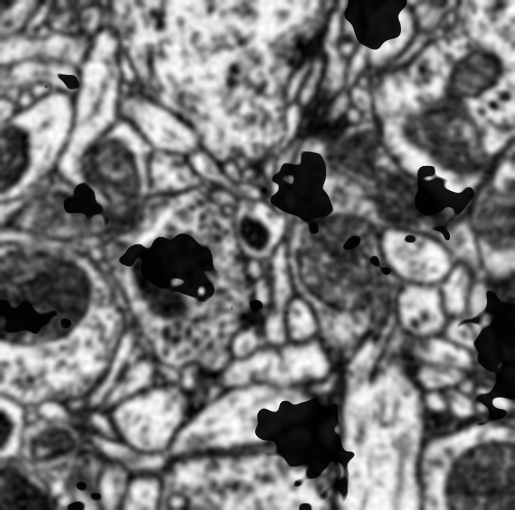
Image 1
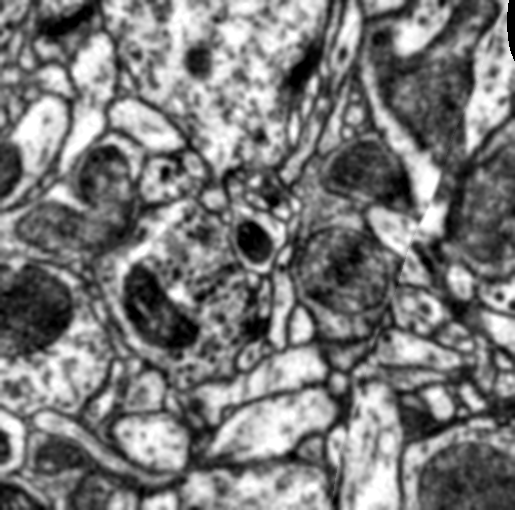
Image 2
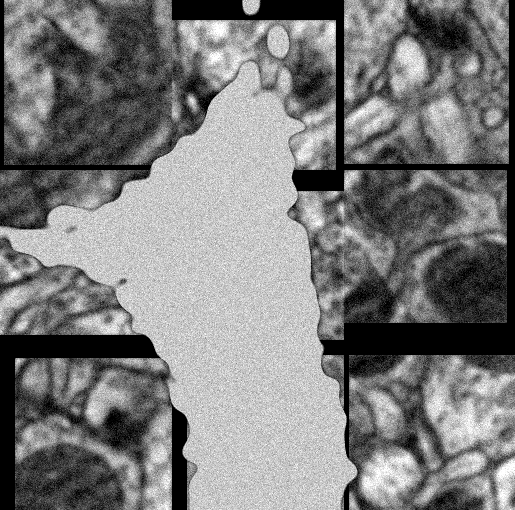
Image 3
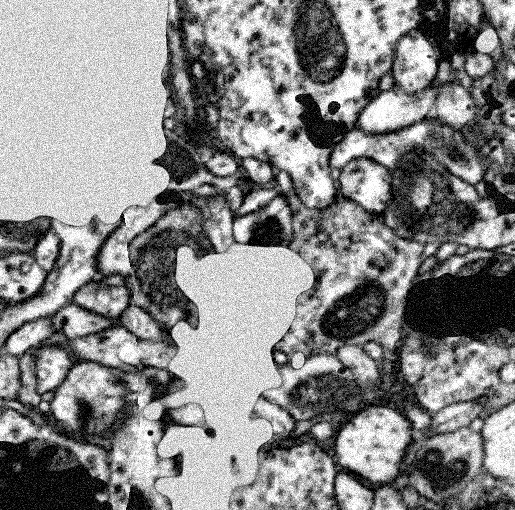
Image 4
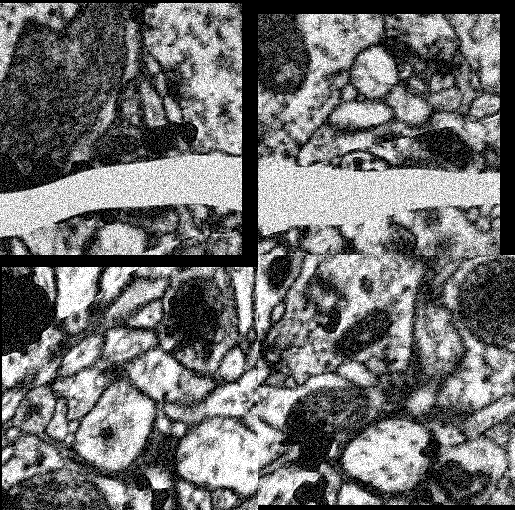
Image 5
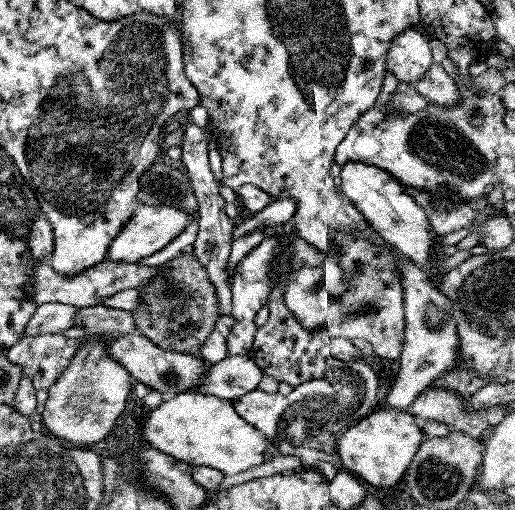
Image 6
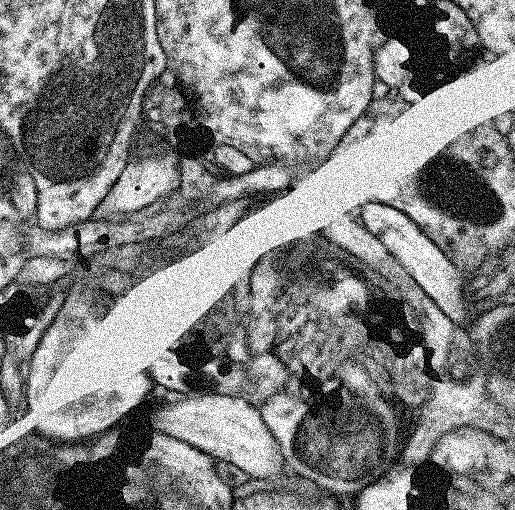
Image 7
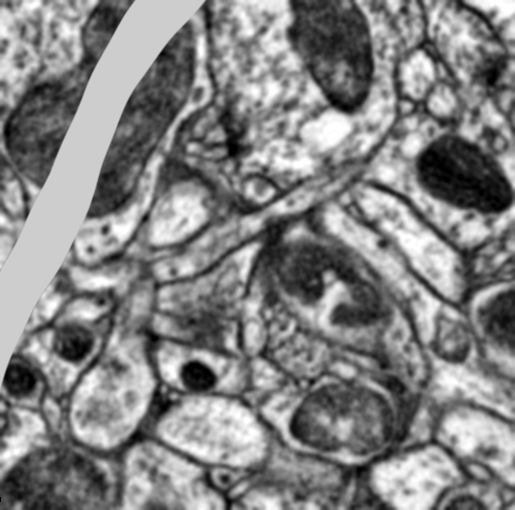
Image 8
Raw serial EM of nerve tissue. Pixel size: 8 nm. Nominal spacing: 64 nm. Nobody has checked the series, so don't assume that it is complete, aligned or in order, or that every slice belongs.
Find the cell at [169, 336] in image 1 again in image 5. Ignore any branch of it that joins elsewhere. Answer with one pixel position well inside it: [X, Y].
[373, 317]

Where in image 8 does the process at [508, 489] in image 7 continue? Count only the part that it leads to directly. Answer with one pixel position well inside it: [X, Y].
[512, 454]

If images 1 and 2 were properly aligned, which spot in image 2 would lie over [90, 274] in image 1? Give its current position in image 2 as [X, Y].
[76, 289]

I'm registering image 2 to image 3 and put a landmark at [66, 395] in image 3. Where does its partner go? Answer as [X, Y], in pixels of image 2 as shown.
[474, 400]

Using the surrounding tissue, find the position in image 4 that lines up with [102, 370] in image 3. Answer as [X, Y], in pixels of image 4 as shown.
[72, 366]

